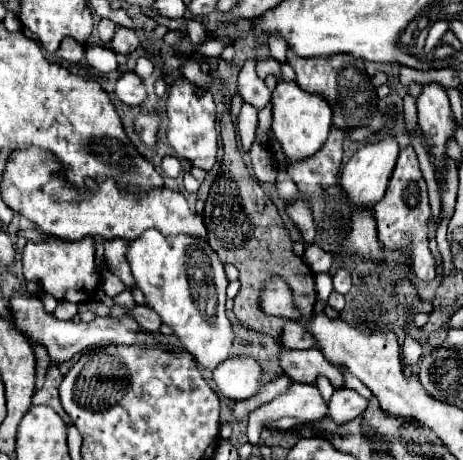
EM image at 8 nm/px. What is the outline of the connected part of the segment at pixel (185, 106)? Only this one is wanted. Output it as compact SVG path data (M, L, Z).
M176 80L168 102L166 102L166 116L168 116L168 142L170 146L186 160L192 162L192 166L198 166L202 170L210 170L216 164L216 156L218 156L218 132L216 132L216 104L210 92L204 92L204 96L196 96L196 86L186 82L186 80Z

